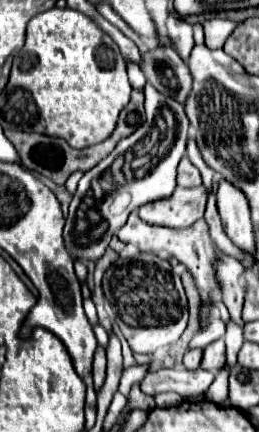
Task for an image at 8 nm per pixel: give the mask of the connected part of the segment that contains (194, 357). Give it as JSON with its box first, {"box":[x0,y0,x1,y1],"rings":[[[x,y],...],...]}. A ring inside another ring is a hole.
{"box":[183,349,201,369],"rings":[[[189,349],[187,353],[185,353],[185,359],[183,359],[183,365],[187,367],[187,369],[197,369],[199,367],[199,361],[201,361],[201,349]]]}

